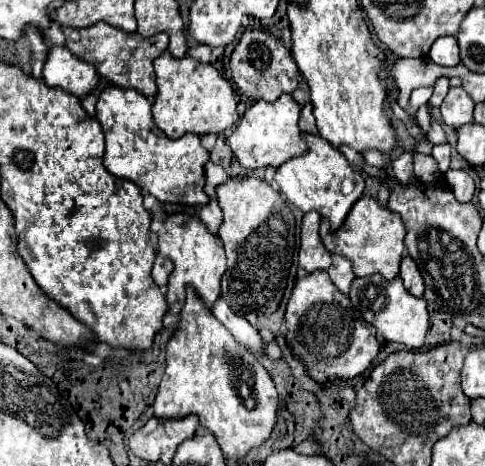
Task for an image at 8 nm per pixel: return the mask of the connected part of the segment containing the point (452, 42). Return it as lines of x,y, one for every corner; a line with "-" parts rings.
455,36
437,38
429,50
429,58
439,66
457,66
459,64
459,46

